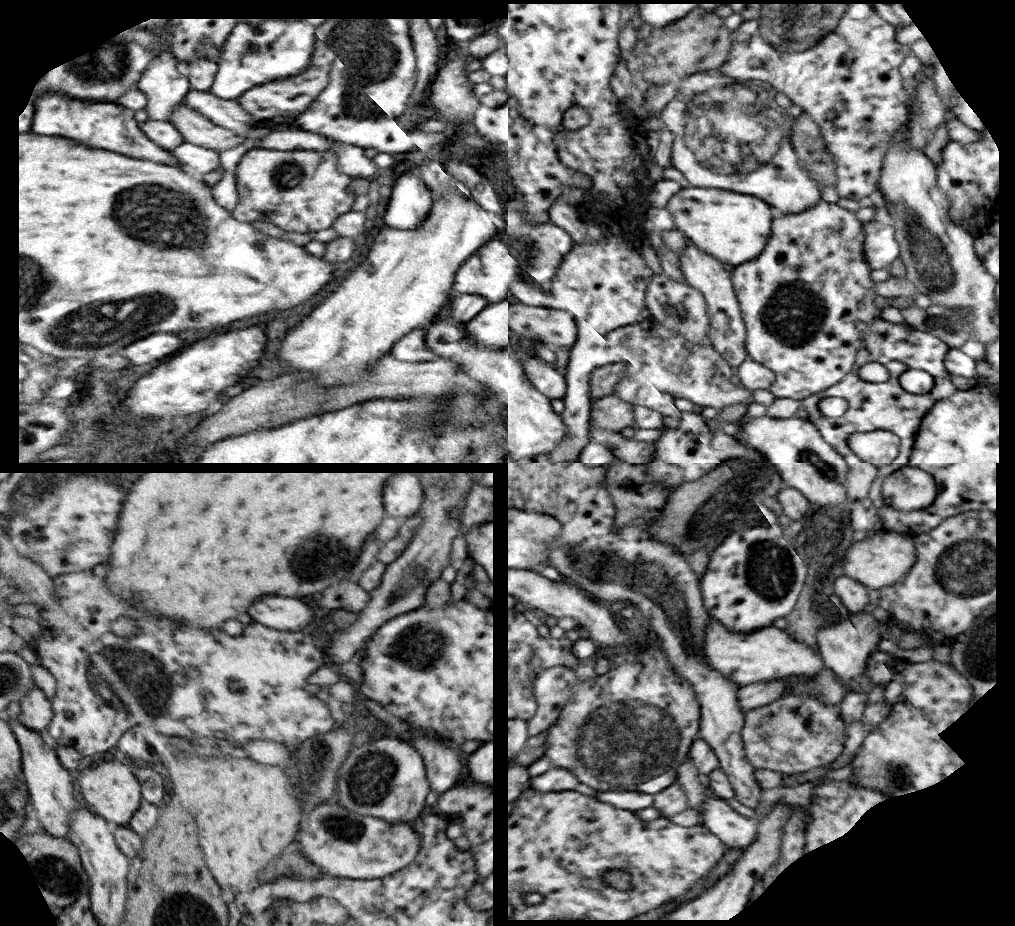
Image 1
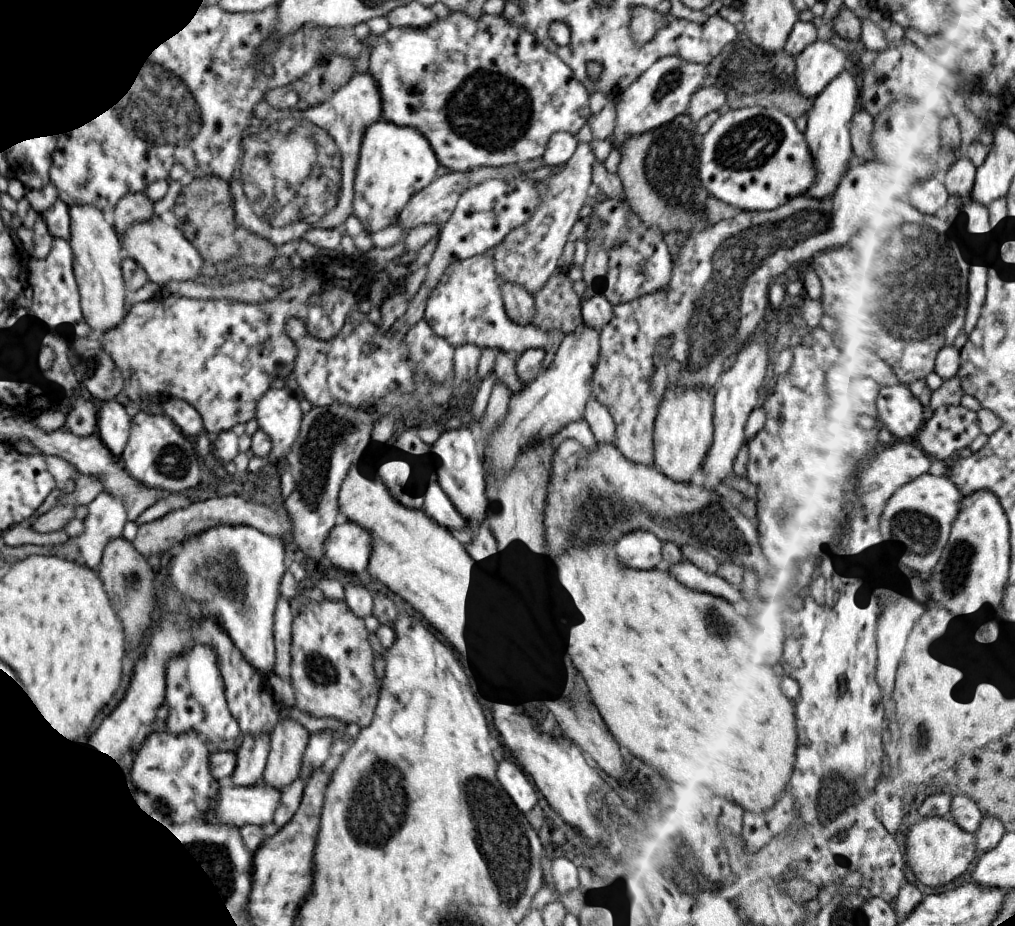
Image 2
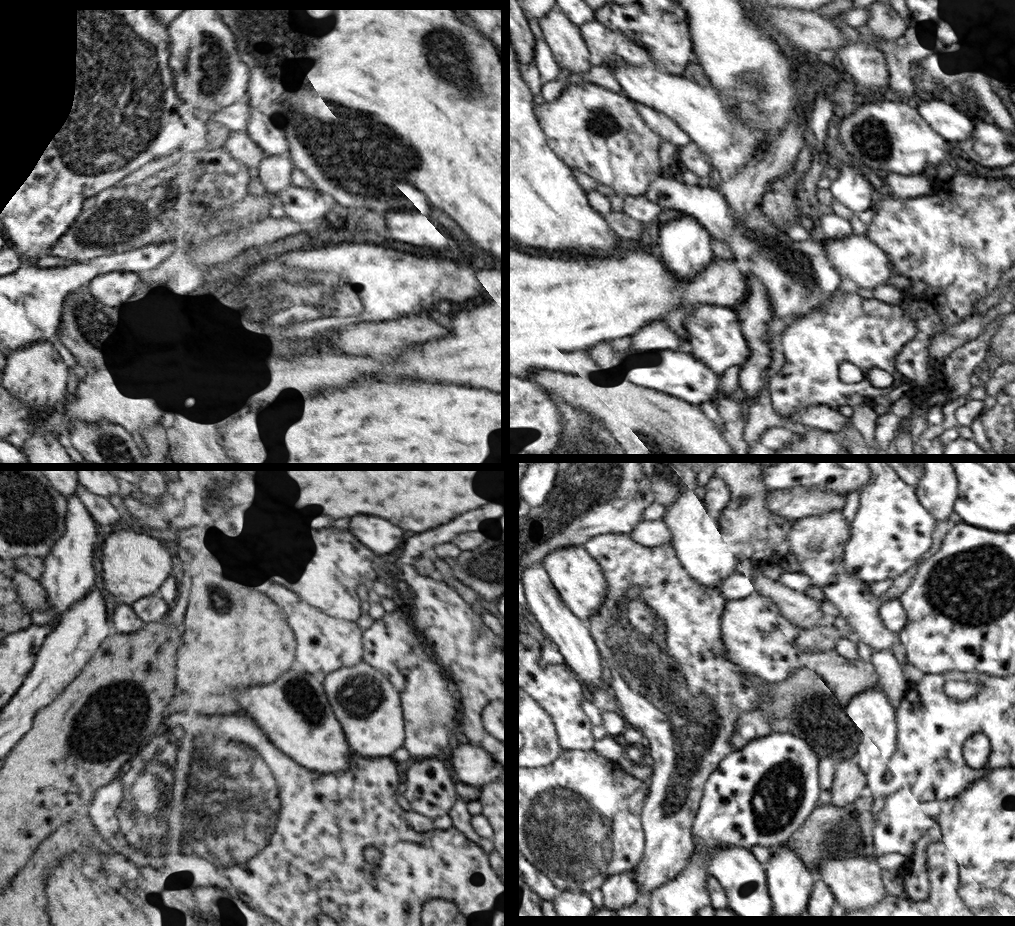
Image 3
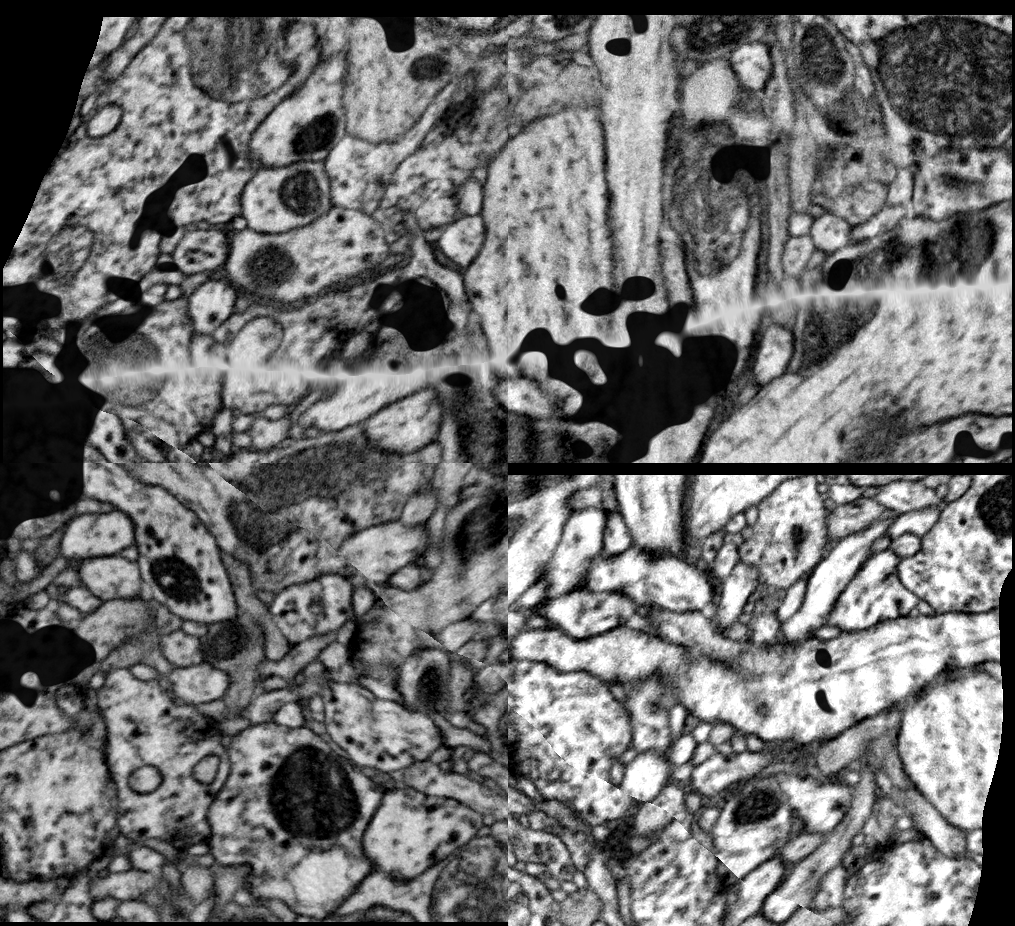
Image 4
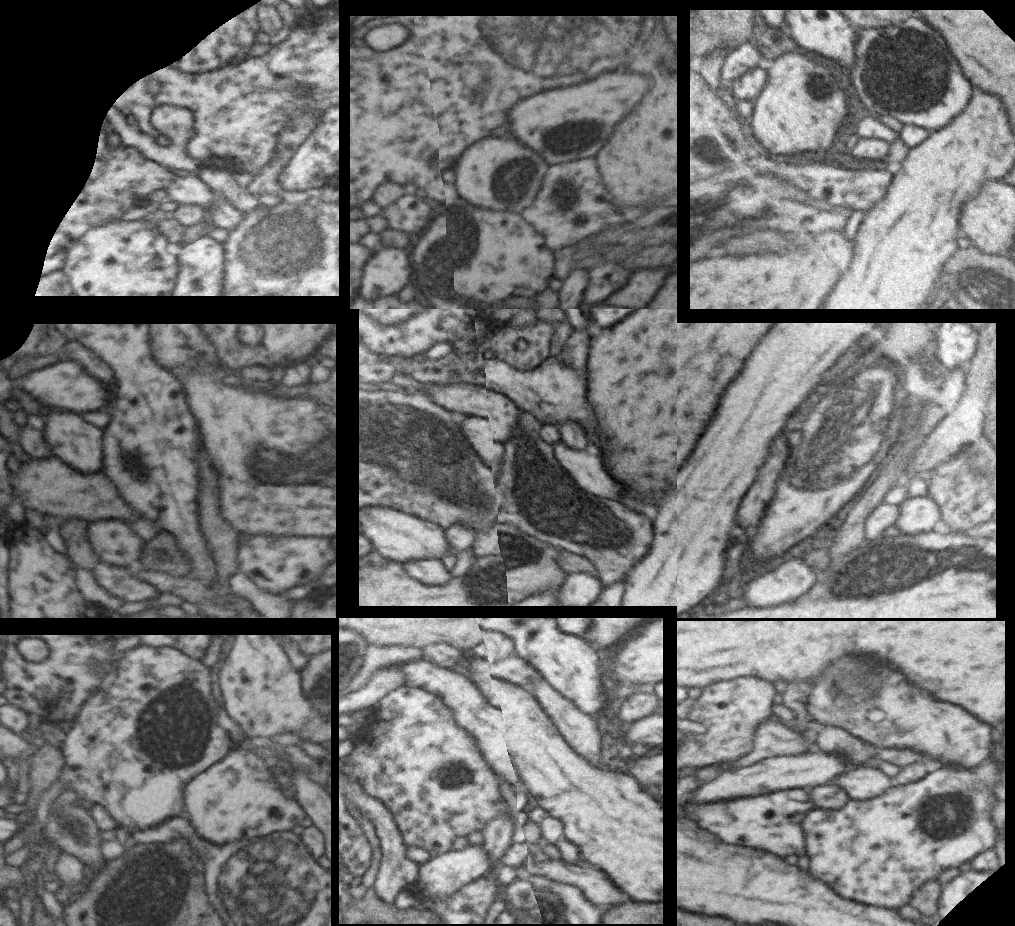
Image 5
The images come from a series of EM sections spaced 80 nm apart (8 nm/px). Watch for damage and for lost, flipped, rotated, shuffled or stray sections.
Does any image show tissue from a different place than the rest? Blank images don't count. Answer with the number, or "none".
none

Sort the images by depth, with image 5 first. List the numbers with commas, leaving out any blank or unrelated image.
5, 4, 3, 2, 1

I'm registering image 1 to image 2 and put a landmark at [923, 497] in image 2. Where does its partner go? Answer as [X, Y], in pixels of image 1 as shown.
[407, 788]

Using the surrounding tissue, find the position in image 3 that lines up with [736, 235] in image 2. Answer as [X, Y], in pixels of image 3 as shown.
[710, 736]

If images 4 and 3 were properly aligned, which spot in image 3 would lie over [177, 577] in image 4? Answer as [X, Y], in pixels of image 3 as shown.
[772, 798]

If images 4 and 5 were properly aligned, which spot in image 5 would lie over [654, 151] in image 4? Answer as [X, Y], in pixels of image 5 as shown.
[820, 358]

